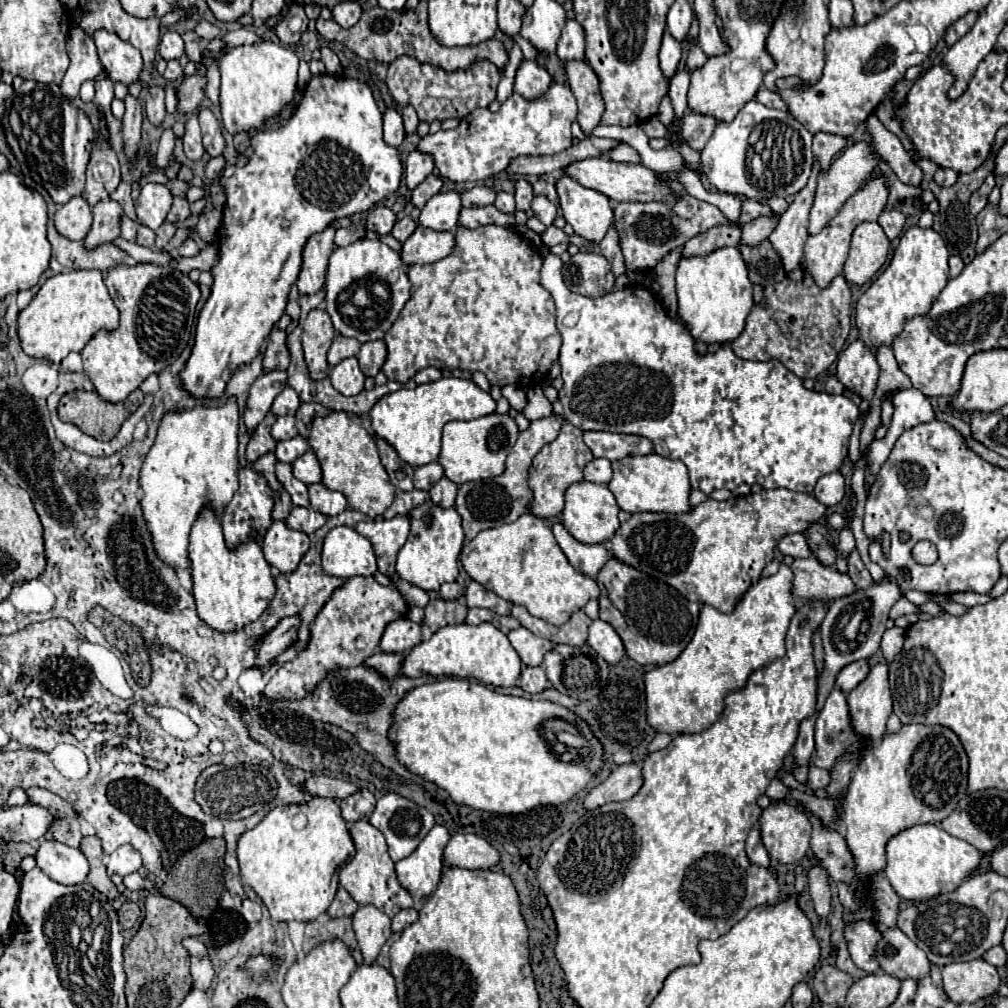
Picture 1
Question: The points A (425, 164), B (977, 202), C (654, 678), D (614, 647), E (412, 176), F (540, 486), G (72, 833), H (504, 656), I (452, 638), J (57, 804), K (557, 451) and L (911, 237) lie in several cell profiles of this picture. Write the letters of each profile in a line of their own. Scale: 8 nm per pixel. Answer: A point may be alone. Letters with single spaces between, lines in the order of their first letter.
A E
B
C
D
F K
G J
H I
L

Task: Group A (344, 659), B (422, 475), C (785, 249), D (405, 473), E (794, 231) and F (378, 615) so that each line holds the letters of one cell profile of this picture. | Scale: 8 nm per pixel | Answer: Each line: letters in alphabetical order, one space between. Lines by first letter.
A F
B
C E
D

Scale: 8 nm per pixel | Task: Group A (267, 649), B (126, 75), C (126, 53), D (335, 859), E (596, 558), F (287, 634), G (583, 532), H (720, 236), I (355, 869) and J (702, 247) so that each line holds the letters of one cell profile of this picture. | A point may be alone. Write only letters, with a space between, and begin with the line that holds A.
A F
B C
D
E
G
H J
I

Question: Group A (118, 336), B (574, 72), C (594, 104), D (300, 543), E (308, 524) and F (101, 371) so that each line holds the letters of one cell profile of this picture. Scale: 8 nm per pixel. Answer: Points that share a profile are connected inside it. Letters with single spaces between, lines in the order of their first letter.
A F
B C
D
E

